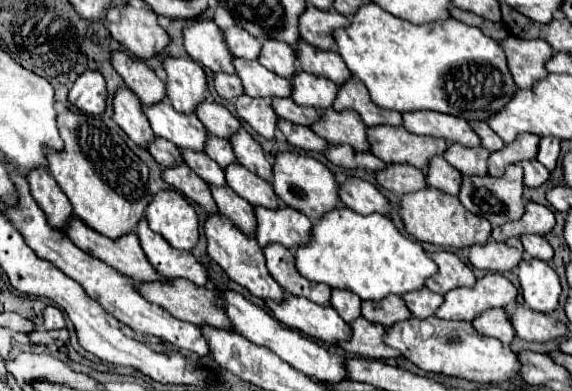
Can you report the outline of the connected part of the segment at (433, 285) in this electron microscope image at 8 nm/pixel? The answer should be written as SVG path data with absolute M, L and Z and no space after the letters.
M440 251L434 255L434 261L440 267L440 271L426 281L426 287L430 291L446 295L450 289L472 287L476 283L474 271L468 265L464 265L456 253Z

